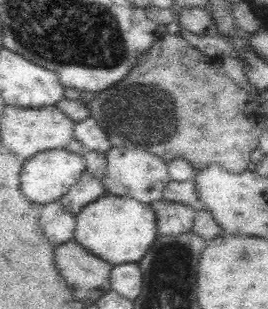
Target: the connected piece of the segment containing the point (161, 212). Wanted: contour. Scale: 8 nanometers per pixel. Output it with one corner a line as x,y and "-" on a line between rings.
162,198
147,205
154,210
159,235
180,235
191,231
196,212
191,205

